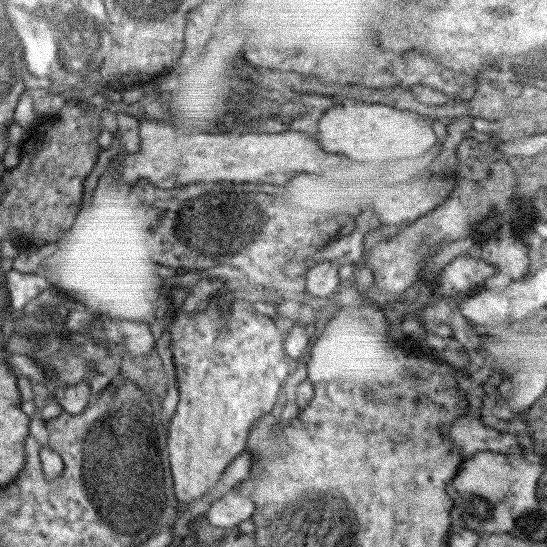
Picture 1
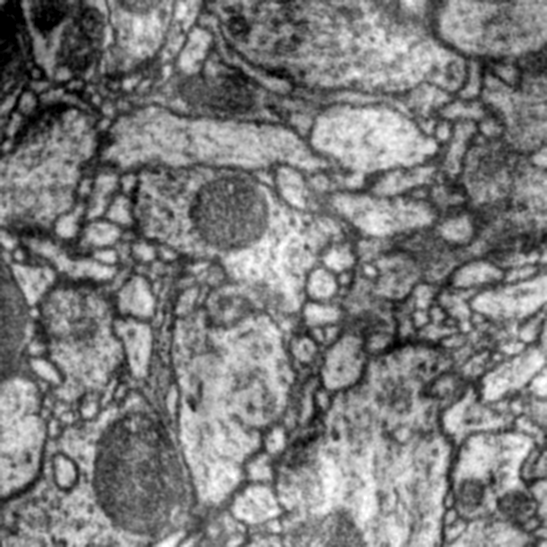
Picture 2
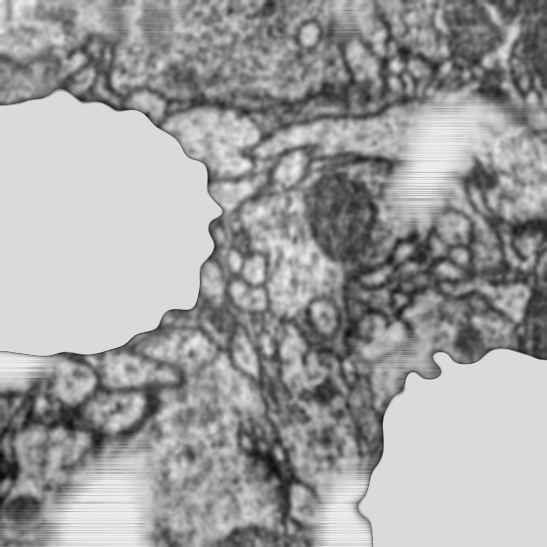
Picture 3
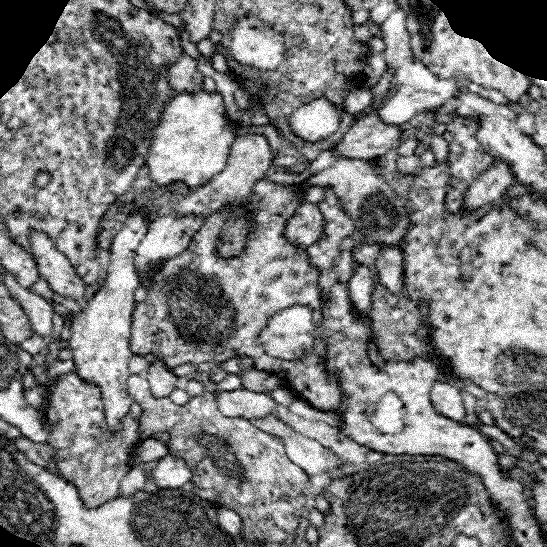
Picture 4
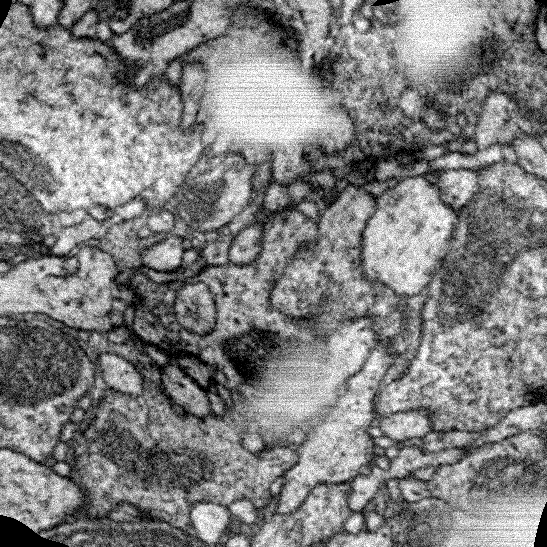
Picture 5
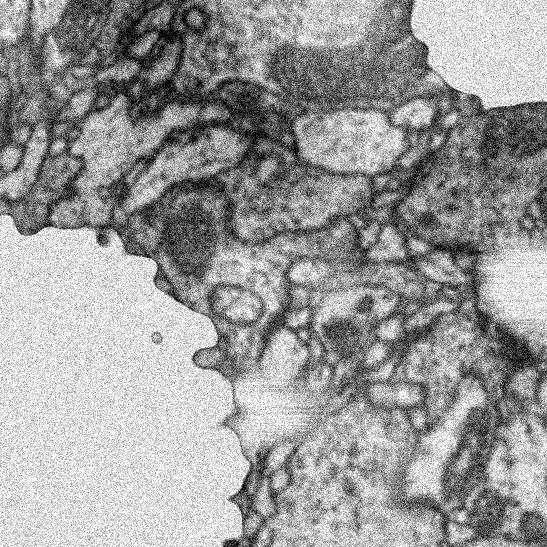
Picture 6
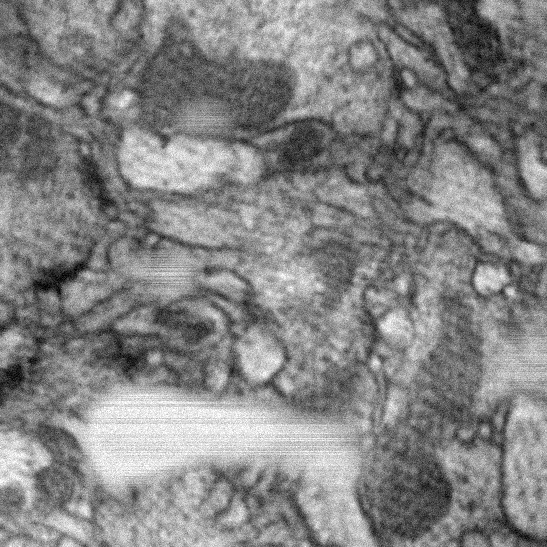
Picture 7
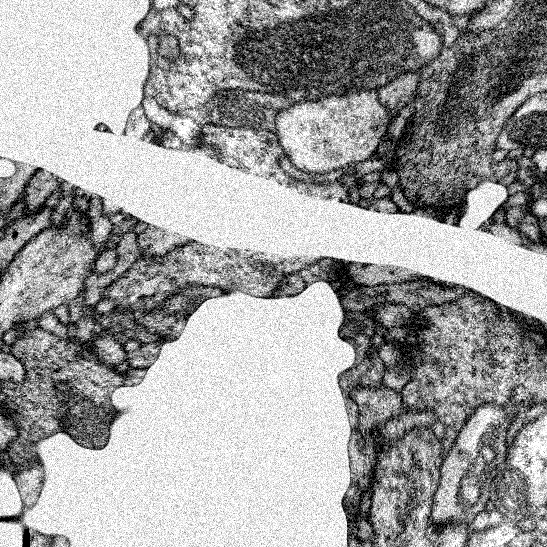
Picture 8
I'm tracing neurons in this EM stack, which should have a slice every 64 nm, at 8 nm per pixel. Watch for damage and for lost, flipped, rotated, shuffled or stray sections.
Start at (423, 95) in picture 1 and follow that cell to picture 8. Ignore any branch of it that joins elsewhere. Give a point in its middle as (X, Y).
(402, 91)

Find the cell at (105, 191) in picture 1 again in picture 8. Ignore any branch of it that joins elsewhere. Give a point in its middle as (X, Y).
(77, 424)

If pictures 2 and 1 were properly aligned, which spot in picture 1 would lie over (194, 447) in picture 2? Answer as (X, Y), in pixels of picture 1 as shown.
(181, 454)

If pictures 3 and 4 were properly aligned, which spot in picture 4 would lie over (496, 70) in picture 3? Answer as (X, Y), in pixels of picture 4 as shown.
(16, 400)

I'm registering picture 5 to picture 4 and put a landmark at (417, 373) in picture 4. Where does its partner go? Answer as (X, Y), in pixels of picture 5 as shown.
(95, 259)

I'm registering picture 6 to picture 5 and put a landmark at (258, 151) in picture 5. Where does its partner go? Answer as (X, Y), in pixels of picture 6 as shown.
(397, 283)

